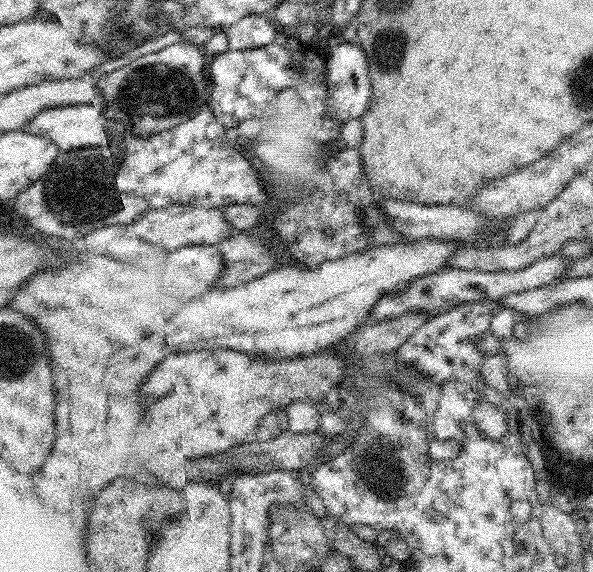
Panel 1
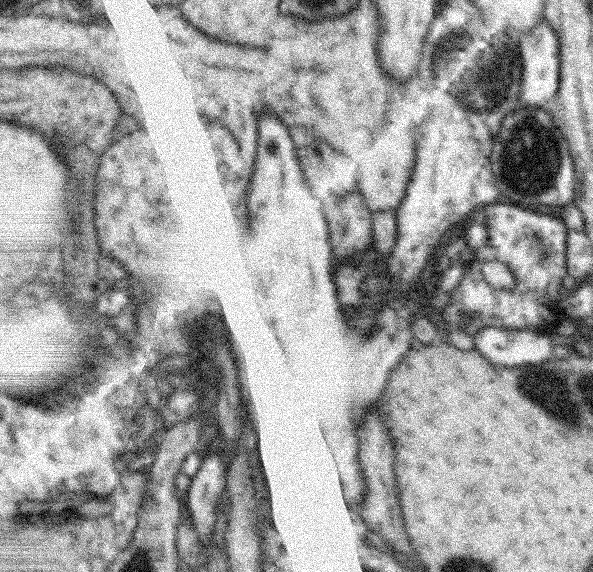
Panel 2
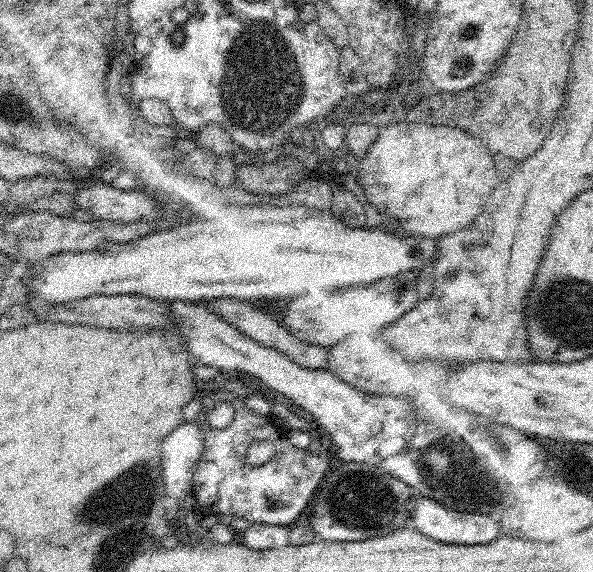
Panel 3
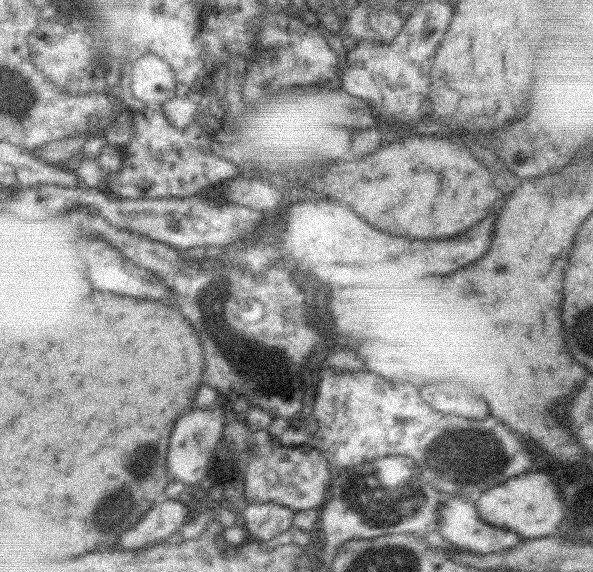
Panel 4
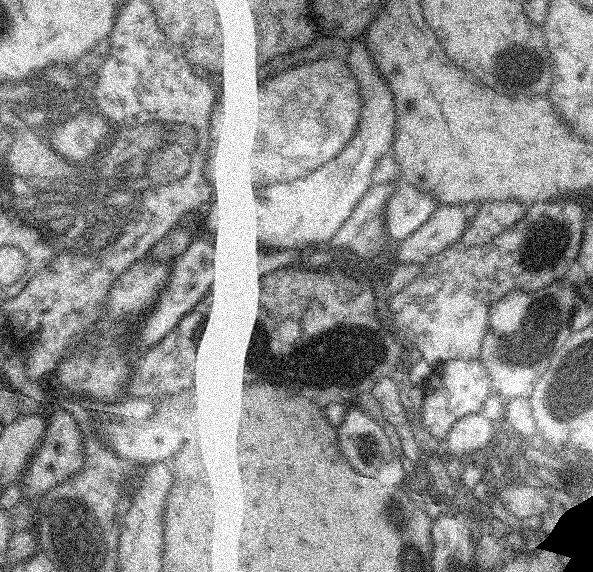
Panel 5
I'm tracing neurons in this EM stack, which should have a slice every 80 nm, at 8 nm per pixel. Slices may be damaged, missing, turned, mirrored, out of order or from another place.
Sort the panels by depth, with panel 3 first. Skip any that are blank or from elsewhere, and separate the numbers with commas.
3, 2, 1, 4, 5

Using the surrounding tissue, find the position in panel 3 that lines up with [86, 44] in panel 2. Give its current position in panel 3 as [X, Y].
[585, 134]

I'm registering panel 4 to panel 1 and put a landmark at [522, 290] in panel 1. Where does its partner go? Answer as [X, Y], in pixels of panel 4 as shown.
[83, 197]

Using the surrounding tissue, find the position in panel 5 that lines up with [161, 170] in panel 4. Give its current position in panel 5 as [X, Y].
[74, 318]

